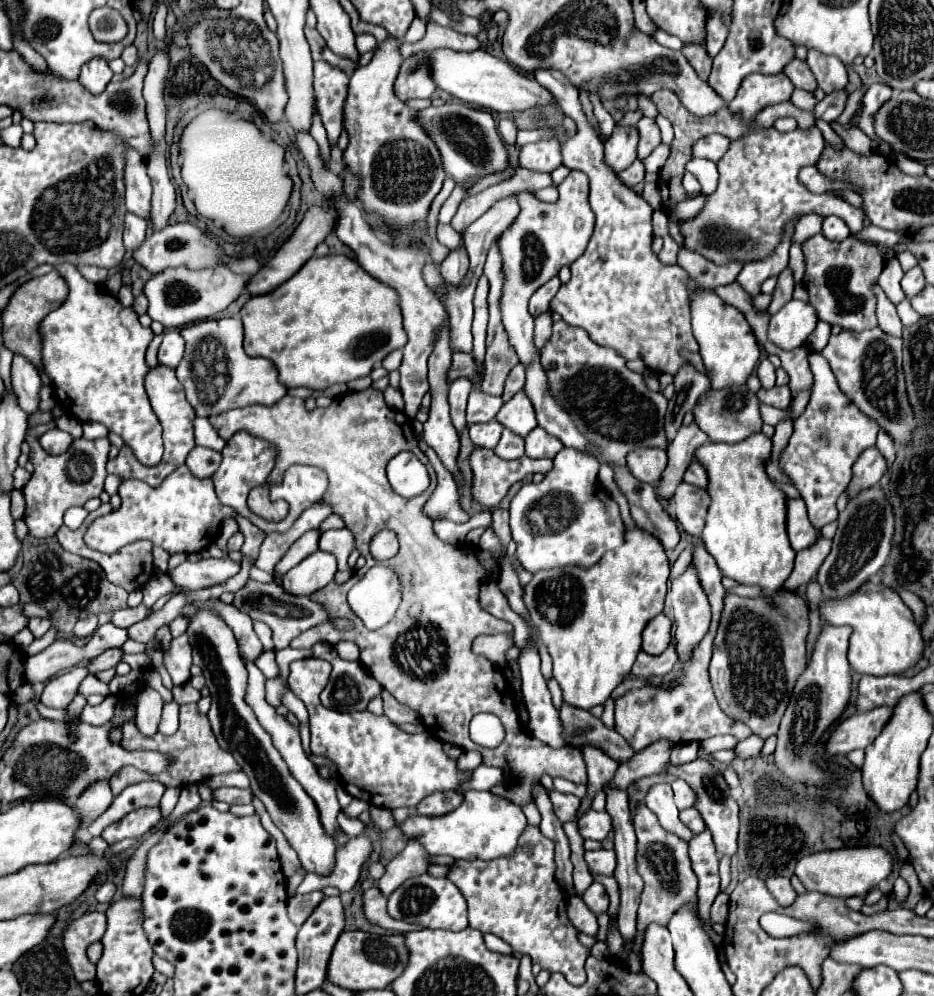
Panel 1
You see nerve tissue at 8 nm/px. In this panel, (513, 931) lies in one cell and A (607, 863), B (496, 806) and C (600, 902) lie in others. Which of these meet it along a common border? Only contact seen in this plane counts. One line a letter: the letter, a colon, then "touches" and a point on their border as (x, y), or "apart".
A: apart
B: touches (501, 856)
C: apart

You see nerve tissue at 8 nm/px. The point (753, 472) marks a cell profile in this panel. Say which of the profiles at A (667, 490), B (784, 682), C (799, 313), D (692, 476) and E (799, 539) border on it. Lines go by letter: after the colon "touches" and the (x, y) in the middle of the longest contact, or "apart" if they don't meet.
A: touches (699, 448)
B: touches (774, 596)
C: apart
D: touches (706, 471)
E: touches (786, 526)

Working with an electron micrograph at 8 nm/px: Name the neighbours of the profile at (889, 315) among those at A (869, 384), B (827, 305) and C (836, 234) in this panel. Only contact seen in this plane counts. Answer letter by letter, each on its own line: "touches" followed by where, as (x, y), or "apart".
A: touches (887, 332)
B: touches (876, 301)
C: apart

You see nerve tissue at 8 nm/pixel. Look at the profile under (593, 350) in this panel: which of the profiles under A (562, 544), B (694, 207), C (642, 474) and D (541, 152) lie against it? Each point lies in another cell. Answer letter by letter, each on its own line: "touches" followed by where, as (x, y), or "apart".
A: touches (594, 457)
B: apart
C: touches (642, 447)
D: apart

